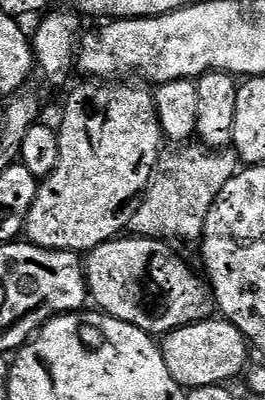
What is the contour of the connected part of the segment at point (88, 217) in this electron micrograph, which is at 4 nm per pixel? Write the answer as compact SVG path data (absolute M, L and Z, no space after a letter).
M89 79L86 82L86 85L75 86L65 101L65 114L59 124L61 162L54 173L38 184L35 203L25 220L24 232L30 245L62 249L78 255L88 254L95 247L122 236L123 231L128 230L139 198L149 186L163 152L157 104L153 93L145 90L148 88L144 84L126 83L121 79L109 79L104 83Z

